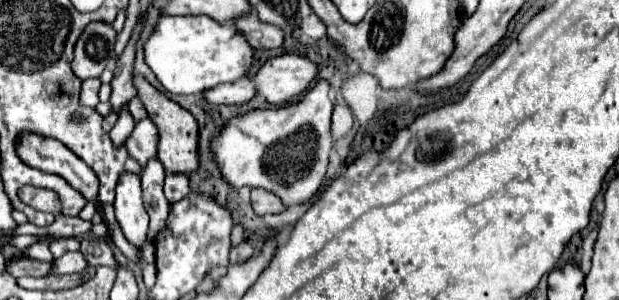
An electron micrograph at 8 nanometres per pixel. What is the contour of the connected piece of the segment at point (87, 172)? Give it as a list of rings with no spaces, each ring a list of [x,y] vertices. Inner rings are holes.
[[[22,134],[16,152],[28,166],[62,176],[70,186],[94,202],[98,194],[98,178],[82,160],[78,160],[78,156],[74,156],[74,152],[62,146],[62,142],[38,134]]]

